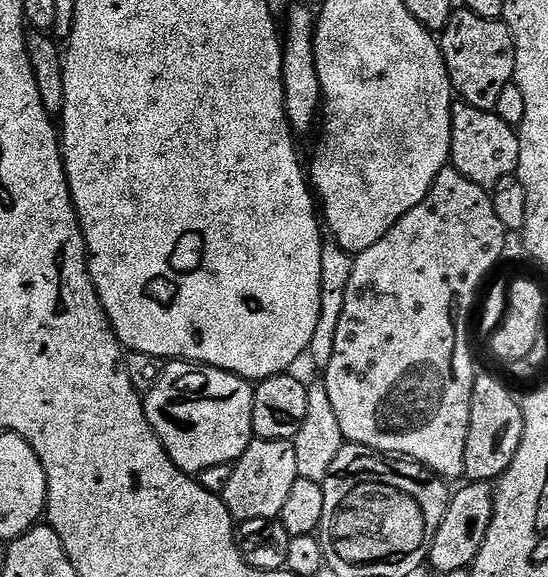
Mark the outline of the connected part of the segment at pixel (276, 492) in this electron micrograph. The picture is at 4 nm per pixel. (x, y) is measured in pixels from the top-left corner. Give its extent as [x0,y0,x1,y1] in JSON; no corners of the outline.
[221,439,299,521]

